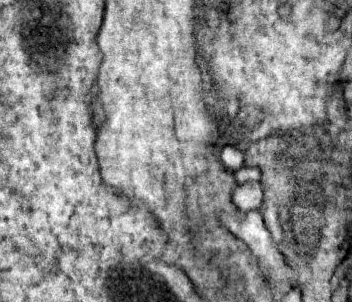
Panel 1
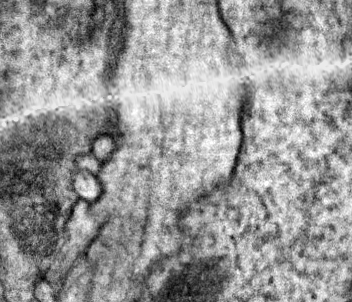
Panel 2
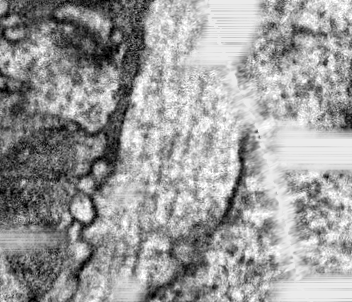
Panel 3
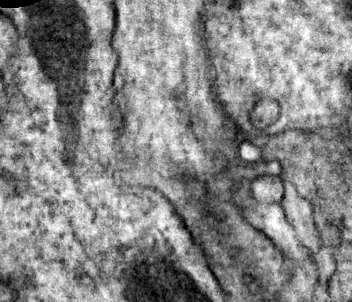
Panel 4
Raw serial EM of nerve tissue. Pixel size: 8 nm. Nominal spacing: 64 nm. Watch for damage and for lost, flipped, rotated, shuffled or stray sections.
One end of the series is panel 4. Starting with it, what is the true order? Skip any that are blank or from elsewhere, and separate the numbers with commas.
4, 1, 2, 3

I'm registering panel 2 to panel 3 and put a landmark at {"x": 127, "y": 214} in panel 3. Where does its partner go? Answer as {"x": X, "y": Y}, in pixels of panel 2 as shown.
{"x": 132, "y": 189}

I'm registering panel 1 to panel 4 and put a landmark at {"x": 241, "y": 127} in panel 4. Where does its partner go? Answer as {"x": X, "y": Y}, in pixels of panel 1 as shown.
{"x": 223, "y": 131}

